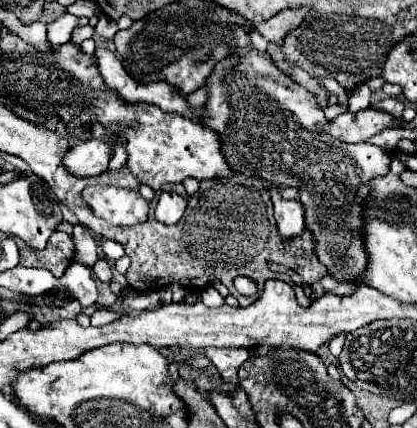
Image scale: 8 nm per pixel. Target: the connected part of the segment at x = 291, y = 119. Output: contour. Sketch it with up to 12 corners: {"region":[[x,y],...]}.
{"region":[[250,50],[206,80],[240,174],[300,186],[328,272],[358,282],[390,156],[324,136],[316,98]]}

